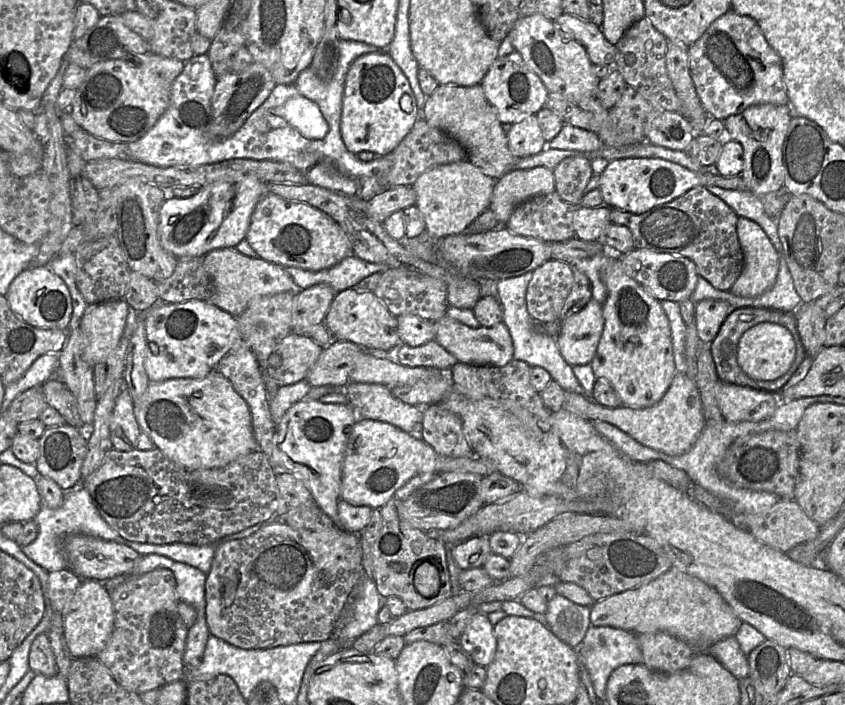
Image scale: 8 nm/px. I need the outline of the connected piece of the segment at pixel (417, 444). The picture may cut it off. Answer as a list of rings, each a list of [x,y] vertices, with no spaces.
[[[358,419],[347,436],[340,497],[354,506],[381,508],[412,477],[423,473],[443,472],[466,472],[485,476],[497,472],[497,469],[491,462],[476,456],[439,456],[422,439],[390,423]]]

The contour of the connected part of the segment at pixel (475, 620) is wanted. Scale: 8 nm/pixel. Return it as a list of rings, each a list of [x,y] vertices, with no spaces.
[[[476,612],[458,639],[463,649],[471,656],[474,664],[487,667],[497,650],[494,626],[487,614]]]

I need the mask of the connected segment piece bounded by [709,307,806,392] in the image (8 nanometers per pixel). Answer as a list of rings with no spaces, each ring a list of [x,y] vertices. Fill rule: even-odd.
[[[743,307],[734,309],[726,317],[726,319],[724,320],[720,327],[720,330],[718,331],[718,334],[709,344],[709,348],[713,357],[713,361],[715,363],[715,368],[719,380],[726,383],[747,386],[753,389],[765,390],[770,392],[781,390],[782,387],[787,383],[787,381],[790,379],[790,377],[793,375],[793,373],[796,371],[796,369],[799,367],[799,365],[803,362],[803,360],[806,357],[806,352],[800,340],[800,336],[798,334],[796,325],[797,320],[795,312],[788,312],[783,310],[761,307]],[[764,322],[775,323],[785,327],[793,336],[796,344],[796,354],[792,366],[784,375],[772,381],[759,381],[750,378],[743,372],[743,370],[741,369],[737,362],[738,343],[743,333],[752,326]]]

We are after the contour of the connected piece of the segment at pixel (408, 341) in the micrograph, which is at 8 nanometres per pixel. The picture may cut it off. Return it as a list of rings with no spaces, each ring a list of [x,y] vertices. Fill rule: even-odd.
[[[406,314],[397,317],[401,345],[419,347],[435,340],[436,322]]]

